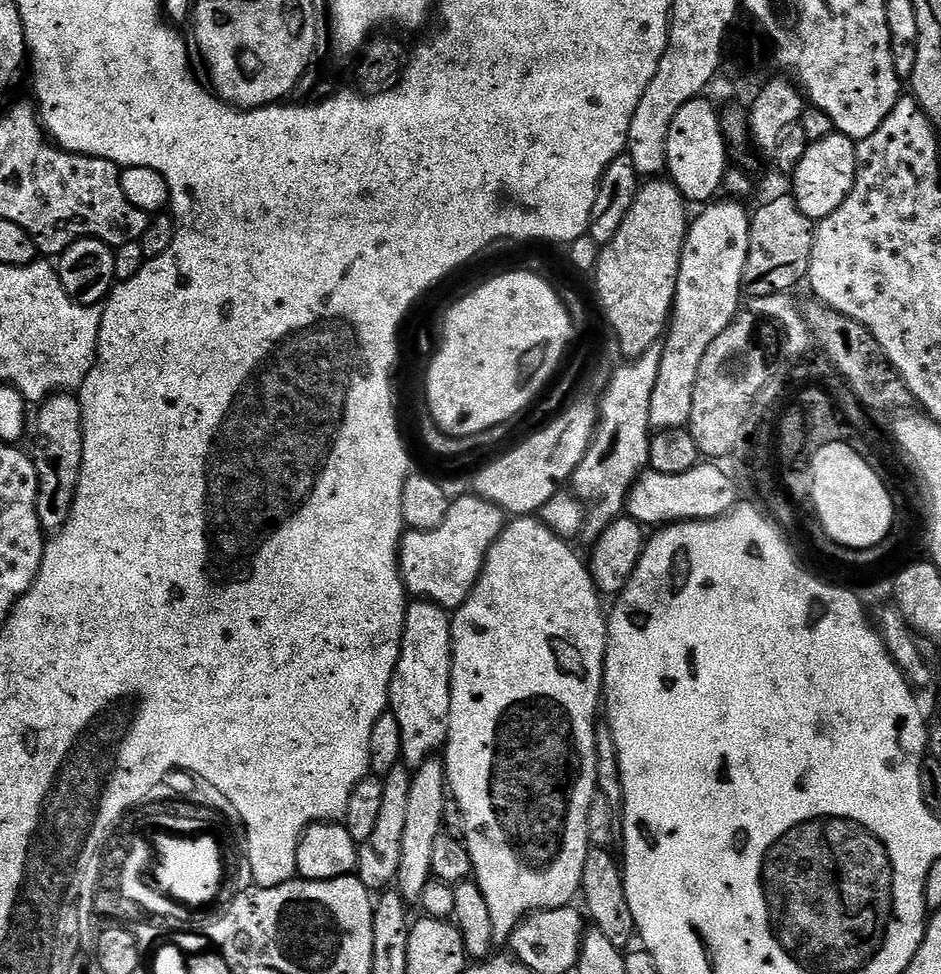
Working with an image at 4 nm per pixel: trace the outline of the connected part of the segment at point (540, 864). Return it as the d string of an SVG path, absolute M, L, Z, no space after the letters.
M535 515L521 516L505 523L504 530L494 546L490 546L488 557L484 563L484 568L480 571L480 581L474 586L472 593L466 598L462 607L455 609L452 616L452 678L454 681L454 694L450 698L450 718L448 719L448 743L442 752L444 768L448 771L448 783L450 785L450 796L458 802L465 818L466 830L463 838L464 845L468 848L468 853L472 859L472 876L474 883L482 890L482 898L486 898L486 904L490 906L490 918L495 920L500 928L500 932L506 932L510 937L512 931L521 924L525 916L531 916L545 908L566 908L573 903L572 899L580 896L580 883L582 882L582 870L586 870L586 854L589 850L588 842L588 815L592 800L598 795L596 782L596 728L598 719L596 711L602 708L602 693L604 690L604 655L608 649L608 616L606 608L600 605L602 593L596 589L596 583L592 580L592 573L589 572L587 563L571 548L569 541L563 536L554 534L544 525L543 520Z

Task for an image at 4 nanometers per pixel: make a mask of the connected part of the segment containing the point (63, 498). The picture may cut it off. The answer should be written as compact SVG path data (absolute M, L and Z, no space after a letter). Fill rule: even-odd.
M58 391L39 405L40 413L34 416L34 432L36 428L36 449L31 449L30 455L36 464L38 474L38 522L44 527L45 533L61 532L70 518L70 510L78 494L78 482L82 474L82 442L84 441L84 427L82 426L82 406L75 395L67 391Z

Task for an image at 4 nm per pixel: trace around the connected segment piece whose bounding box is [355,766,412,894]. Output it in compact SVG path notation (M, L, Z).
M398 766L390 775L383 777L383 782L382 806L378 809L378 823L374 826L370 838L366 838L366 842L358 845L358 862L355 871L355 875L360 877L362 886L366 886L373 894L391 889L402 866L402 833L406 827L412 772L407 767Z

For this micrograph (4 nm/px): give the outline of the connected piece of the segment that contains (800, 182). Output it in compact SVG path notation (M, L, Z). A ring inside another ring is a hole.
M835 132L822 142L809 143L802 162L790 178L790 195L795 200L798 210L806 214L806 218L813 222L825 220L830 214L834 214L834 210L838 210L838 206L842 206L842 202L846 202L856 181L856 145L857 141L843 136L841 132Z

